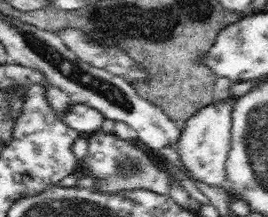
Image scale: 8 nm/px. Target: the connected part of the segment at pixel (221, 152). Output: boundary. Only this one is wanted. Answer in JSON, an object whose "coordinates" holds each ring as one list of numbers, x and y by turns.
{"coordinates":[[231,93,230,97,226,97,226,99,212,100,199,109,198,113,189,117,187,125,181,130,177,149,182,163,188,167,194,177,200,181,206,181,206,183,224,186,225,189,228,184,225,163,230,149,233,109,239,99,240,97]]}

